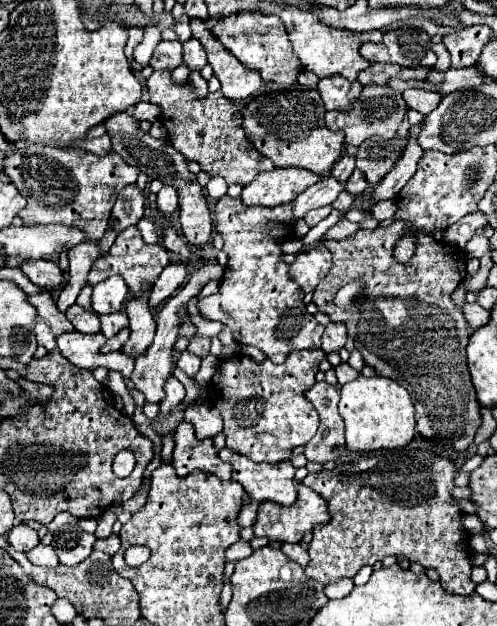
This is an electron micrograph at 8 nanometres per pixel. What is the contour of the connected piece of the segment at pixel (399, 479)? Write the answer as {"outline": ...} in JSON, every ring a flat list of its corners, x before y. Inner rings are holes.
{"outline":[[395,450,369,454,349,464,337,464,333,470,323,470,319,474,307,474,301,484,317,490,331,514,327,524,313,528,313,540,309,544,309,564,305,568,307,576,323,584,331,584,339,578,353,578,359,568,373,566,385,556,405,556,409,562,417,562,423,568,433,568,441,576,441,586,447,592,469,596,475,592,471,580,469,554,463,550,465,528,459,520,461,510,453,504,453,478,455,464,445,458,435,458,427,450]]}

